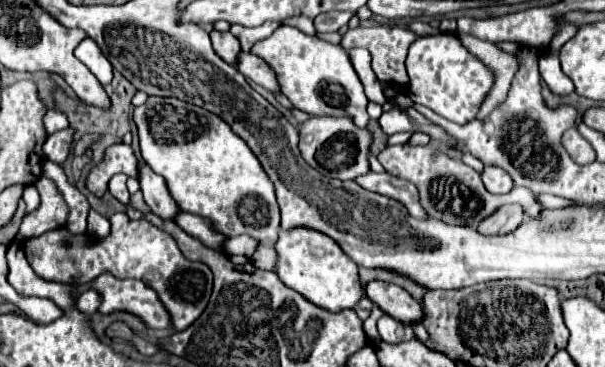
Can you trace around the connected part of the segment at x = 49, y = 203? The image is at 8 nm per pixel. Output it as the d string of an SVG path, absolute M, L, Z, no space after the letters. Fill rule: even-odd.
M39 178L35 182L35 188L39 190L41 196L41 204L37 210L29 212L19 228L19 236L23 236L23 240L41 236L49 230L59 228L61 224L65 224L65 216L67 216L67 206L65 200L61 198L61 194L57 194L57 188L51 180L47 178Z

